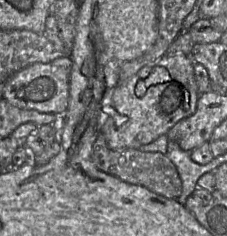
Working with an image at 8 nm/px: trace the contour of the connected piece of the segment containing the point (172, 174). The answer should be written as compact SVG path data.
M99 132L93 144L91 159L100 171L120 180L146 187L151 192L168 199L177 199L182 192L182 182L175 164L160 152L143 152L140 149L126 148L113 150L108 147L104 135Z

